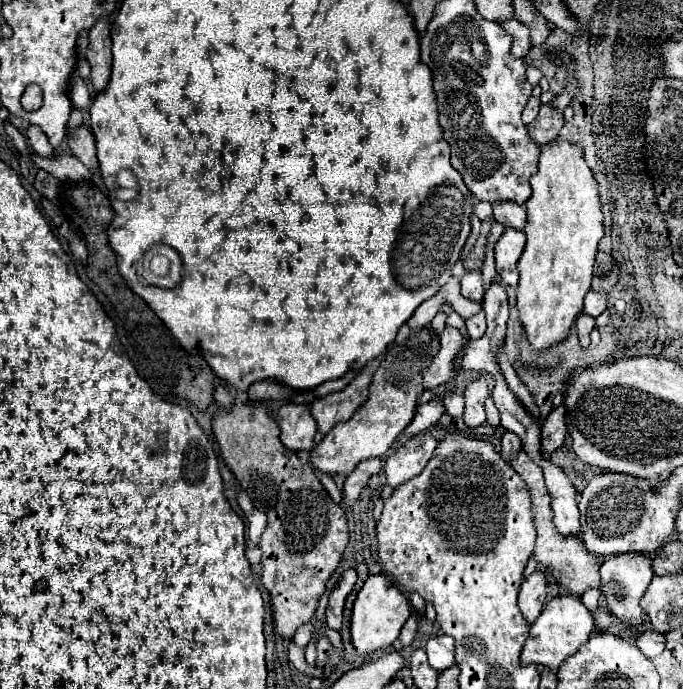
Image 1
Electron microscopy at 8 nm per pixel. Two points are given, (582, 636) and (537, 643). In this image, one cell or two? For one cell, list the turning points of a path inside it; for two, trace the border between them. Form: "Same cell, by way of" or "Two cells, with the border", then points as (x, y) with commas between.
Same cell, by way of (559, 638)

